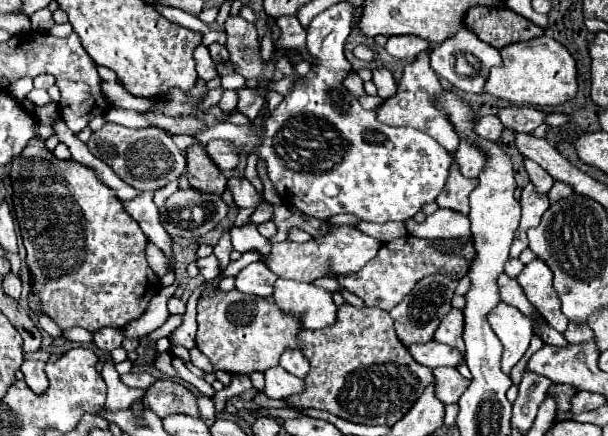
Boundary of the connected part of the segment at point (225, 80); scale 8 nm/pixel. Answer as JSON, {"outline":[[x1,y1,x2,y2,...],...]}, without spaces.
{"outline":[[231,74,231,76,221,78,221,86,235,90,235,88,247,88,247,82,239,74]]}

